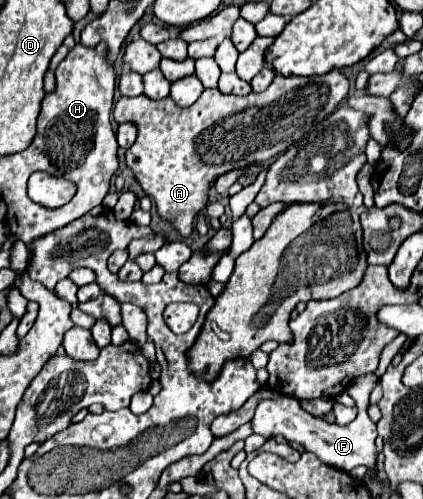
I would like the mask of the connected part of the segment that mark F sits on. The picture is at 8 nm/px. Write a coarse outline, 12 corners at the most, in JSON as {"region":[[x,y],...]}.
{"region":[[377,374],[347,386],[357,418],[311,416],[293,396],[259,402],[251,428],[281,434],[323,464],[373,468],[376,423],[367,416]]}

